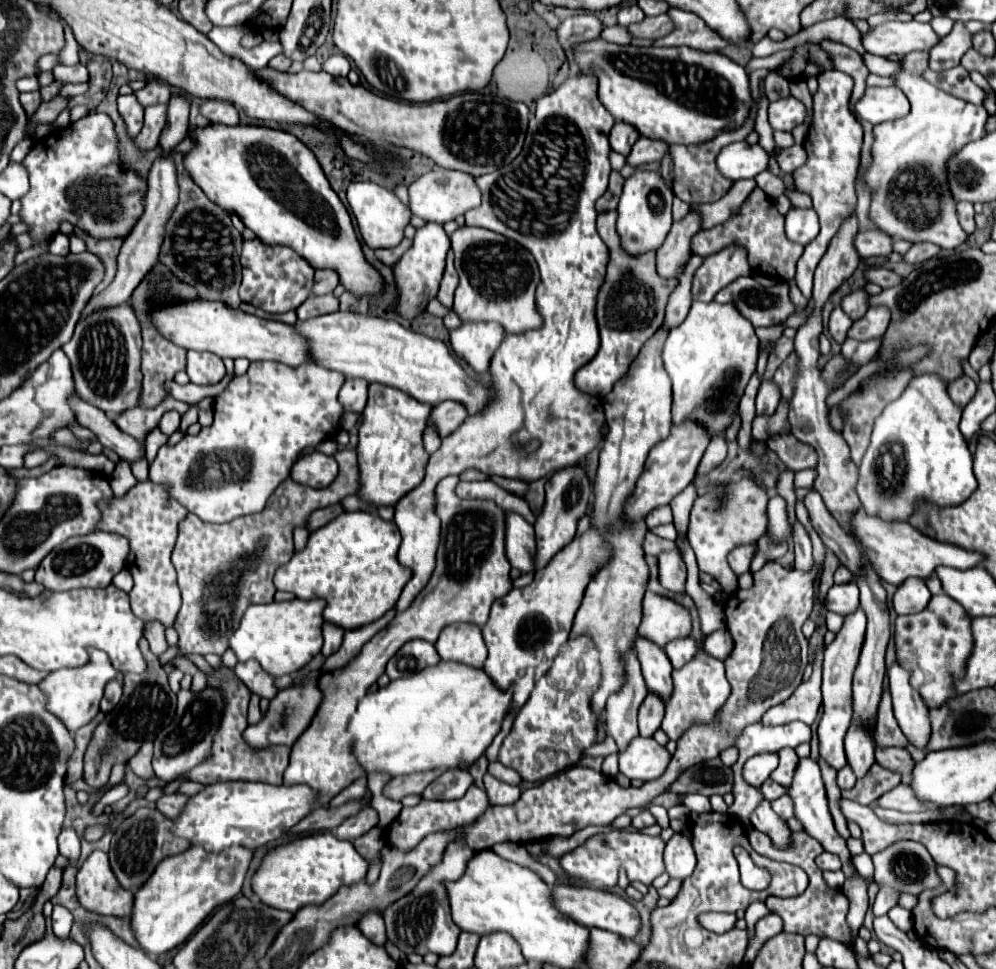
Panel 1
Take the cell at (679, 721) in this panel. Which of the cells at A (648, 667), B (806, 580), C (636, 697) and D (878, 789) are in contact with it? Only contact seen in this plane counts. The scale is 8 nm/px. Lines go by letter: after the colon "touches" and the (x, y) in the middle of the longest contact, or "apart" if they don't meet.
A: touches (673, 687)
B: touches (729, 685)
C: apart
D: apart

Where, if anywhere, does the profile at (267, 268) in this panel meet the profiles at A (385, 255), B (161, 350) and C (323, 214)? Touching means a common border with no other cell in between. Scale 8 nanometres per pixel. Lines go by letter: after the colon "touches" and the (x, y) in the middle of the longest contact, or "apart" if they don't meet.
A: apart
B: apart
C: touches (288, 248)

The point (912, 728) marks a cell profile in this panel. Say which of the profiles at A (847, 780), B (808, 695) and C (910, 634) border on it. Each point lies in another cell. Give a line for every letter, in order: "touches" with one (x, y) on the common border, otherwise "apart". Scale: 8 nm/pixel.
A: apart
B: apart
C: touches (911, 683)

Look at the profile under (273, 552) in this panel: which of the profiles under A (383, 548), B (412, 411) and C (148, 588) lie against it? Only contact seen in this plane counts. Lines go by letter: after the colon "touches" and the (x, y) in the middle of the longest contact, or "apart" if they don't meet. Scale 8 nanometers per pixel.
A: touches (277, 568)
B: touches (356, 470)
C: touches (175, 568)

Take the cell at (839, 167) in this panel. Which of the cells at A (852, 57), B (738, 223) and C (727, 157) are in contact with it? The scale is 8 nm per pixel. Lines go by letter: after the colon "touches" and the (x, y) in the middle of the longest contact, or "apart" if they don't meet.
A: touches (849, 75)
B: touches (797, 261)
C: apart

